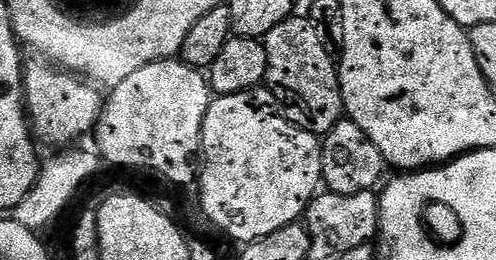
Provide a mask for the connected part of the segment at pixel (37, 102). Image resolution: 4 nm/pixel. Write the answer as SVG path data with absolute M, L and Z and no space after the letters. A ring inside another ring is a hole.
M28 63L23 74L25 89L25 111L33 125L33 132L47 144L71 144L78 136L94 129L103 108L104 97L94 83L50 63Z

